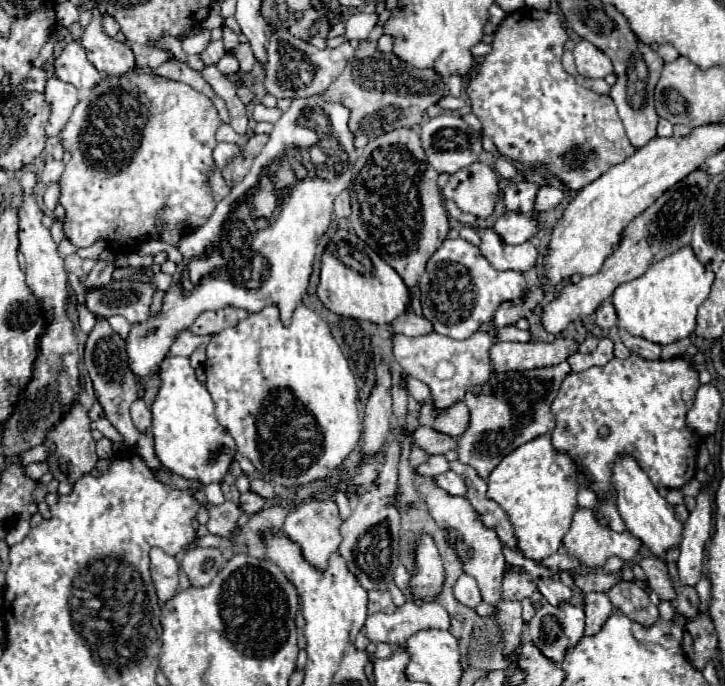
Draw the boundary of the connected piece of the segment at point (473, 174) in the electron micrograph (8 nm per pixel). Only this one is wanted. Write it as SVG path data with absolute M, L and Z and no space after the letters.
M474 162L468 168L452 174L442 190L444 198L454 200L462 212L470 212L478 218L488 218L500 200L498 174L494 168Z

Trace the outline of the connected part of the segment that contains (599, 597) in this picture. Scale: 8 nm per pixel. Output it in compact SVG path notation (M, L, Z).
M588 592L584 594L584 610L586 610L586 636L596 634L604 622L608 620L608 616L612 614L612 602L608 598L608 594L598 594L598 592Z

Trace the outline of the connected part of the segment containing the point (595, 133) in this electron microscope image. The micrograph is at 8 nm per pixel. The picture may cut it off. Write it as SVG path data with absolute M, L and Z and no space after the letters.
M532 8L512 12L494 32L492 52L478 62L476 70L468 80L466 94L472 112L482 122L482 134L492 138L500 156L522 162L526 168L544 168L564 188L568 188L570 192L578 192L584 186L592 184L596 178L600 178L600 174L608 172L612 166L630 158L634 154L634 146L624 132L612 98L578 86L574 76L570 76L562 68L560 60L566 40L568 32L560 14Z

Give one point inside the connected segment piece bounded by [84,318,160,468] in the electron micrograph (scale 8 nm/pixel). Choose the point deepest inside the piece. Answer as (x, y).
(105, 358)

